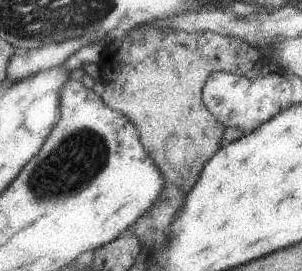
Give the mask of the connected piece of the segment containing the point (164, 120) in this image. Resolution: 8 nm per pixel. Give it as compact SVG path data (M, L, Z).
M148 27L138 33L130 33L126 37L114 39L107 44L98 63L100 79L104 85L103 101L112 110L126 111L126 115L138 125L138 129L142 129L142 141L146 141L146 147L150 149L150 157L158 161L156 165L162 165L162 173L166 173L166 181L168 181L168 185L164 185L164 191L156 203L142 215L137 223L130 225L124 231L124 234L139 235L145 252L149 247L153 247L157 253L168 249L170 237L165 235L172 233L170 231L172 221L176 219L180 209L184 209L186 198L200 179L206 163L214 157L215 153L218 153L224 144L222 137L224 137L226 125L218 121L218 118L202 101L202 91L205 89L206 81L212 73L216 72L235 73L254 80L262 75L263 68L268 61L267 56L258 47L212 30L186 33L186 31L176 31L176 29Z

